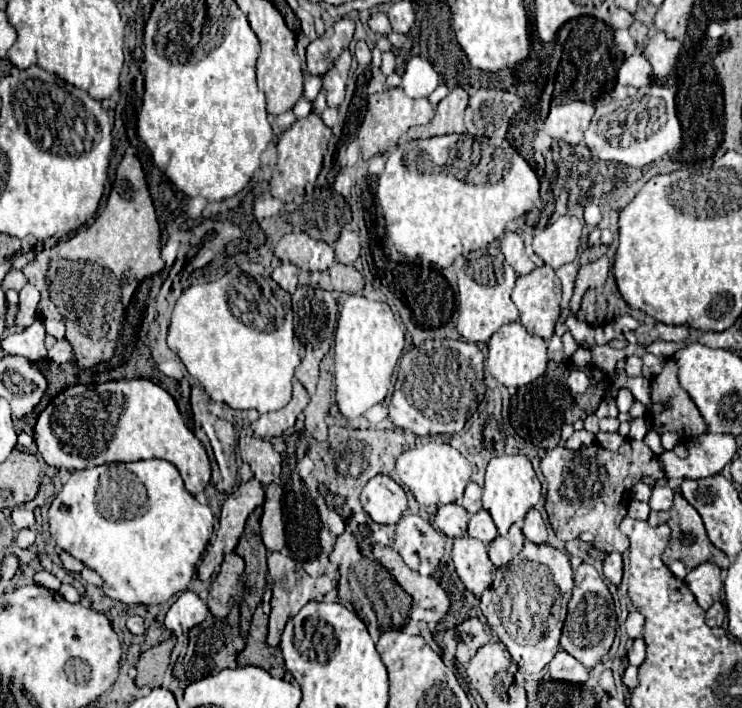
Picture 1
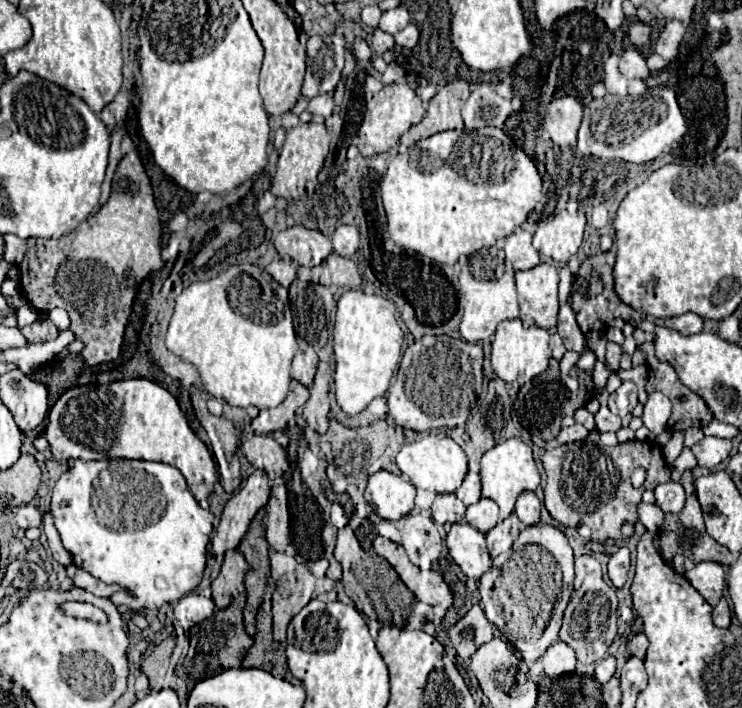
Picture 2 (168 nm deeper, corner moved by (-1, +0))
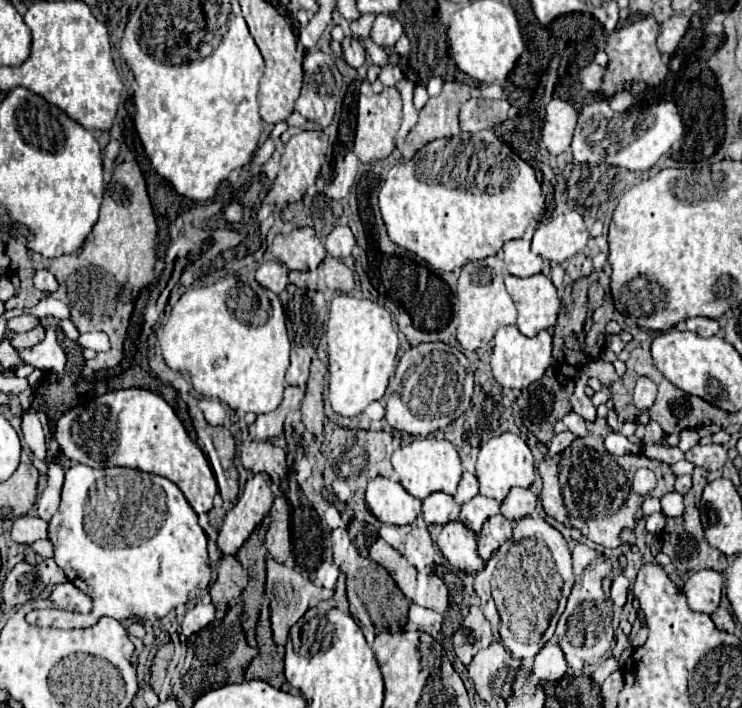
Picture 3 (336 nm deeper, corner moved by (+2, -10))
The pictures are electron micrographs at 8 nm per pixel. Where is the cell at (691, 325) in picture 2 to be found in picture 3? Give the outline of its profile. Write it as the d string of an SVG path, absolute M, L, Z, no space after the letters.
M697 316L697 318L689 318L685 322L685 328L707 338L707 336L715 336L719 332L719 322L713 318L699 318Z

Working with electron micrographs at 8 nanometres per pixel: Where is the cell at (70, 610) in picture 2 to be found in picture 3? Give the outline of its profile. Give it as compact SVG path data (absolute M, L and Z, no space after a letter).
M71 464L65 472L61 506L49 522L49 540L53 542L53 560L77 588L93 600L93 610L87 614L60 609L36 609L26 620L38 627L60 629L88 628L101 616L127 620L131 616L143 620L159 620L173 608L197 600L209 588L208 539L197 522L195 510L185 500L183 492L167 478L133 470L133 468L91 468Z

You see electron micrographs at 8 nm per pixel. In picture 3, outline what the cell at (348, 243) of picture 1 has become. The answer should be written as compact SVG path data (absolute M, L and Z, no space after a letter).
M335 226L325 238L325 248L335 258L347 258L355 246L355 236L349 226Z

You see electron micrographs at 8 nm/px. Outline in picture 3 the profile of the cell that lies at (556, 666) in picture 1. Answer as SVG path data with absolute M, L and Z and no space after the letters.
M545 644L539 654L535 656L533 674L539 680L555 682L567 672L567 662L563 658L563 650L557 644Z

